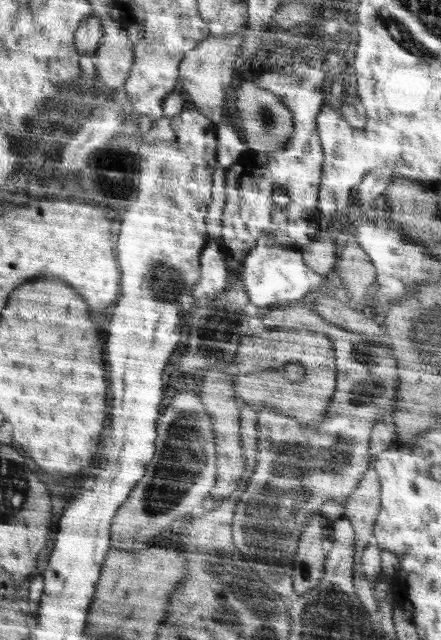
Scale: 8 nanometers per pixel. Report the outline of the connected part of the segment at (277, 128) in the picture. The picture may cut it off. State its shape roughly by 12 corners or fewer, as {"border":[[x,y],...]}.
{"border":[[253,82],[235,90],[247,152],[282,151],[292,112]]}

